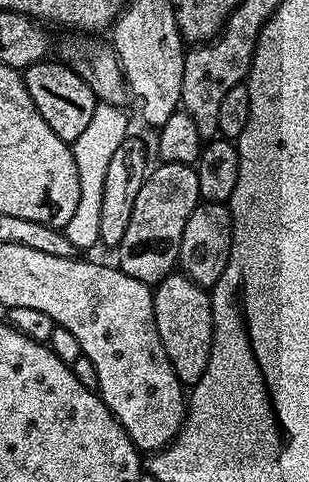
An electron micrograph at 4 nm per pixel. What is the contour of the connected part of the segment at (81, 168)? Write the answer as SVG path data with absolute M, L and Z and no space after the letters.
M100 103L93 111L92 120L89 121L87 128L71 144L73 161L76 163L77 177L80 182L80 198L78 198L71 220L62 230L75 250L82 251L82 249L96 247L99 244L104 179L107 176L109 162L112 161L113 154L120 147L120 142L127 139L130 133L128 119L124 112L122 107Z

